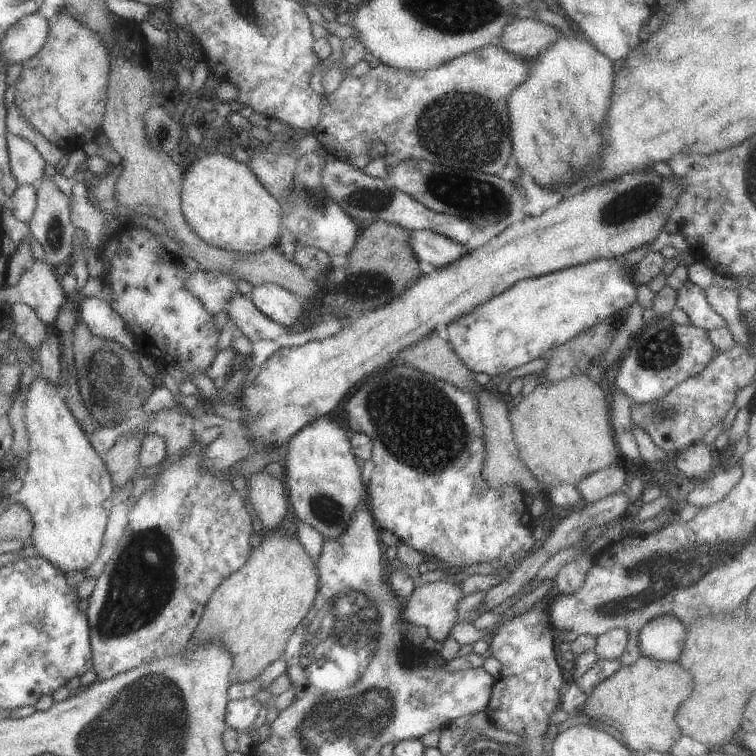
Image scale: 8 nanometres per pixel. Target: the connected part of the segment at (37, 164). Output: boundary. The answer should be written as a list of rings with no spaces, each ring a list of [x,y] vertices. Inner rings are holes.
[[[19,136],[6,137],[9,172],[18,185],[36,184],[44,173],[47,162],[27,140]]]

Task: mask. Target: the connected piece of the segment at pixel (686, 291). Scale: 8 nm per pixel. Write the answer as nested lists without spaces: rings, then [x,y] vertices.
[[[687,280],[675,291],[674,306],[681,308],[689,319],[689,324],[709,332],[711,328],[725,328],[725,320],[715,314],[705,300],[705,292],[698,285]]]

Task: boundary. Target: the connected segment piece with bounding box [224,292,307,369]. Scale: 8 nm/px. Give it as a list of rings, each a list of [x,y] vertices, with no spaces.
[[[239,292],[229,296],[229,300],[225,303],[224,309],[225,312],[227,312],[228,321],[233,322],[236,326],[236,333],[245,336],[252,345],[252,355],[250,359],[256,369],[274,352],[295,347],[307,340],[307,333],[285,328],[285,326],[281,326],[281,324],[267,319],[266,316],[263,316],[263,314],[253,306],[253,303],[249,301],[247,297],[244,297]]]

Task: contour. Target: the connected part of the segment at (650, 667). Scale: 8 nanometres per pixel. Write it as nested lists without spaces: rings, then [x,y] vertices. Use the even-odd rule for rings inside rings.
[[[639,655],[633,664],[620,666],[607,680],[595,684],[585,696],[580,713],[615,727],[622,738],[621,743],[636,755],[649,750],[669,752],[669,748],[682,735],[674,721],[675,712],[691,690],[693,682],[690,674],[681,668],[678,661],[661,662]]]

